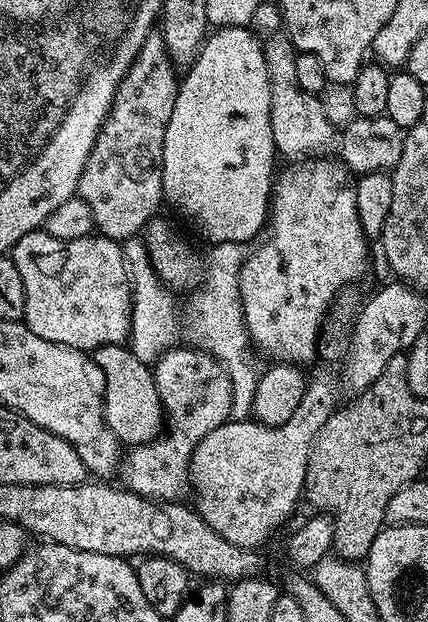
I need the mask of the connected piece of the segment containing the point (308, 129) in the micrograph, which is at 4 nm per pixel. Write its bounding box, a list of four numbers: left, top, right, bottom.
[263,36,338,159]

